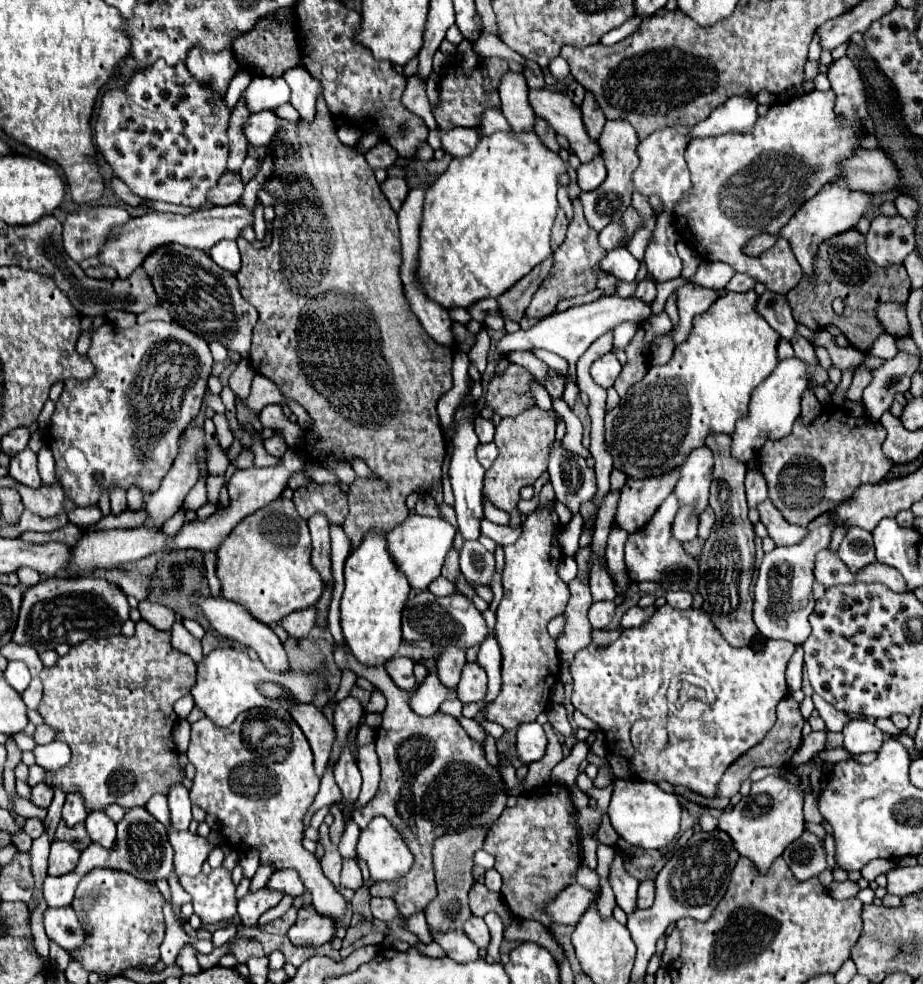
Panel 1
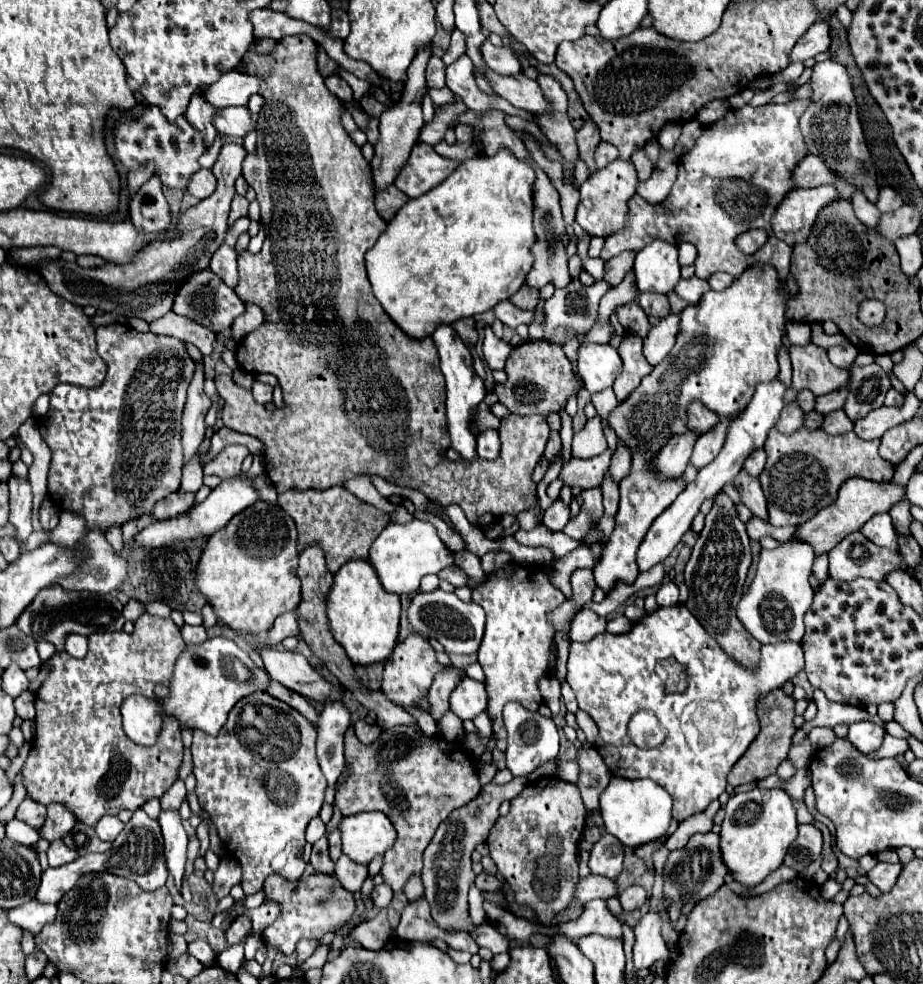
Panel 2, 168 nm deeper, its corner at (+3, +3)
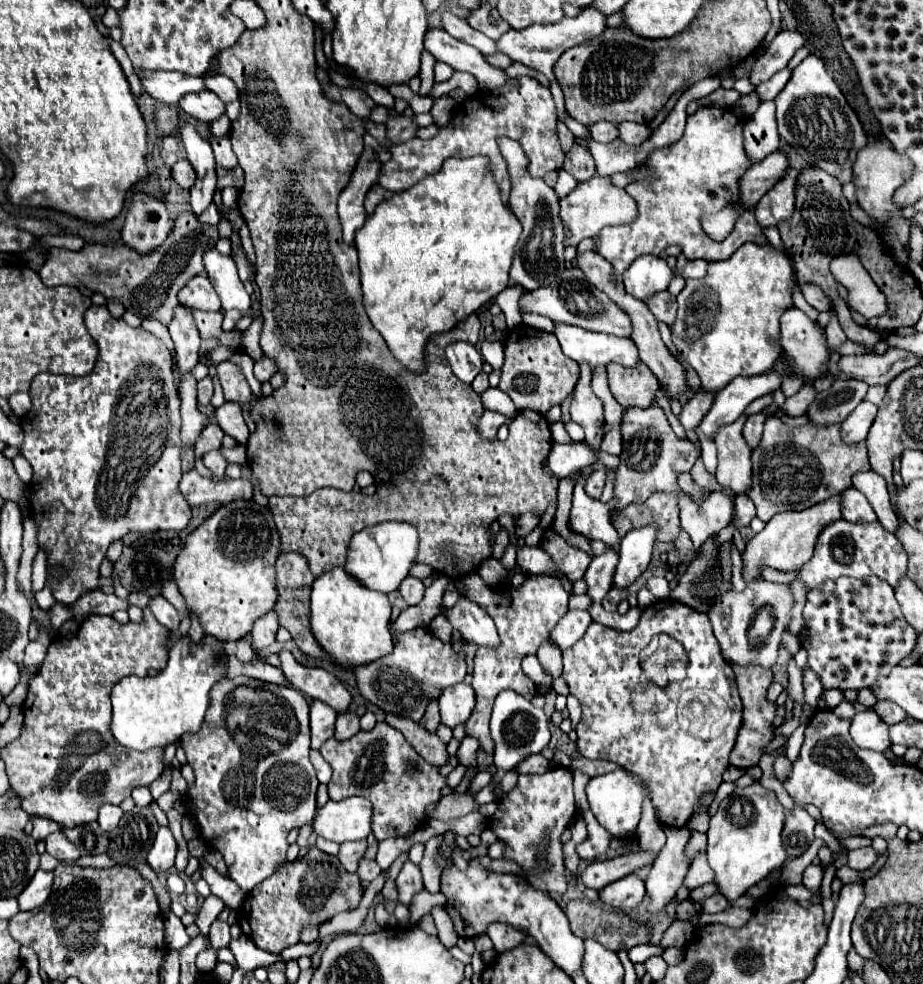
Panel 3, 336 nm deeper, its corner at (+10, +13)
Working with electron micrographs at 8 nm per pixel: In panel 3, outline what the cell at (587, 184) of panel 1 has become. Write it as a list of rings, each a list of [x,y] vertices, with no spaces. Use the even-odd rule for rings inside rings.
[[[595,123],[589,129],[591,137],[599,143],[611,143],[613,139],[617,139],[617,127],[613,123]]]

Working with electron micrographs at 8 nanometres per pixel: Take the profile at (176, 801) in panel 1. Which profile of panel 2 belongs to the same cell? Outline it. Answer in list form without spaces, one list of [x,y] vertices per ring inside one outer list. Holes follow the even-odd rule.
[[[162,811],[160,817],[158,817],[158,823],[160,823],[162,835],[164,835],[166,867],[174,875],[176,887],[181,893],[188,835],[186,835],[186,831],[180,823],[180,813],[178,811]]]

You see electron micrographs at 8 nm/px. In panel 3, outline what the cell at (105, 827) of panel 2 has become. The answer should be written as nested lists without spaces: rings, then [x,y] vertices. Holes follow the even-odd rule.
[[[103,805],[103,807],[99,809],[99,819],[97,819],[97,823],[99,823],[99,827],[101,827],[103,831],[111,831],[111,829],[117,827],[121,815],[123,815],[123,811],[121,811],[117,805]]]

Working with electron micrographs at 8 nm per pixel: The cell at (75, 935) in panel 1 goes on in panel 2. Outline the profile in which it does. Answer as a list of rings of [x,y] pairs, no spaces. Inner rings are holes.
[[[32,899],[26,905],[10,909],[8,917],[14,925],[18,925],[30,933],[40,933],[46,923],[54,921],[56,905],[42,905],[36,899]]]

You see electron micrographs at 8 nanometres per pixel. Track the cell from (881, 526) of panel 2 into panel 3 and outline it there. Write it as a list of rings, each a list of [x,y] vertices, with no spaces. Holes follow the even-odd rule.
[[[849,487],[847,491],[843,491],[841,499],[843,499],[843,519],[851,523],[875,523],[877,521],[877,515],[871,503],[855,487]]]

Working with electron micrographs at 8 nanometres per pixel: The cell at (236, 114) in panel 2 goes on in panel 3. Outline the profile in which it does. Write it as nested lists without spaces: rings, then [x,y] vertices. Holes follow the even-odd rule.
[[[201,91],[201,93],[191,93],[191,95],[185,95],[181,101],[179,101],[179,107],[199,119],[199,121],[205,121],[205,123],[213,123],[217,121],[219,117],[225,115],[225,103],[213,93],[213,91]]]

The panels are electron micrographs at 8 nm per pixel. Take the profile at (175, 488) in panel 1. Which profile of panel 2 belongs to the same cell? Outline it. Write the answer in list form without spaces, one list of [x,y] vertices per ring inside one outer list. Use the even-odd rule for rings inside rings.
[[[196,363],[194,377],[188,387],[188,401],[182,415],[182,447],[184,447],[184,461],[192,459],[192,455],[198,451],[202,439],[204,439],[204,417],[210,409],[210,399],[204,393],[204,367]]]

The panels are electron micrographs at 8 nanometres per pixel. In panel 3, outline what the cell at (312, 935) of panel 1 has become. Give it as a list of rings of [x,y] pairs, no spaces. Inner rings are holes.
[[[311,847],[303,859],[295,859],[247,895],[245,907],[239,913],[239,927],[259,949],[277,955],[285,947],[299,943],[299,931],[305,925],[321,925],[343,911],[351,911],[359,905],[361,897],[361,879],[347,875],[335,857]]]

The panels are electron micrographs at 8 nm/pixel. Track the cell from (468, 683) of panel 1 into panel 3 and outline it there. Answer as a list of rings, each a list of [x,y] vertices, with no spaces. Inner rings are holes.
[[[467,683],[447,687],[439,695],[439,709],[441,709],[443,725],[455,727],[455,725],[467,721],[473,707],[475,707],[475,691]]]

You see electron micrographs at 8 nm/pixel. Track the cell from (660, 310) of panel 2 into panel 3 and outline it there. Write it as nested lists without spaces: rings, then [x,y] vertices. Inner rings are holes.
[[[659,291],[657,295],[651,295],[649,299],[645,299],[645,303],[647,303],[649,311],[655,315],[655,319],[659,319],[667,325],[673,323],[675,313],[677,313],[677,303],[669,291]]]

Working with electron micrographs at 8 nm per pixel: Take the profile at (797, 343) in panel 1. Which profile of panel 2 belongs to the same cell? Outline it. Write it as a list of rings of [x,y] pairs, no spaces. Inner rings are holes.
[[[806,345],[806,347],[790,347],[790,359],[794,367],[792,385],[785,391],[784,403],[795,401],[800,389],[810,389],[814,395],[826,395],[834,389],[842,389],[850,381],[850,373],[832,365],[822,347]]]

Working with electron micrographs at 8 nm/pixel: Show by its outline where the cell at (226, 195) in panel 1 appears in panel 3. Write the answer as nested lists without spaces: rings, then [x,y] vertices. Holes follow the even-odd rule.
[[[187,159],[177,161],[177,163],[171,167],[171,175],[173,175],[173,179],[175,179],[183,189],[191,189],[193,183],[195,183],[195,179],[197,179],[195,169],[191,167],[191,163],[189,163]]]

